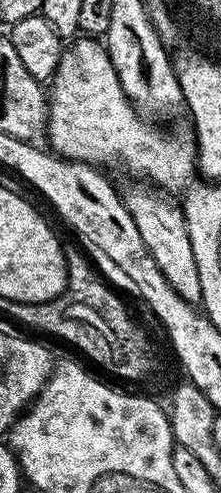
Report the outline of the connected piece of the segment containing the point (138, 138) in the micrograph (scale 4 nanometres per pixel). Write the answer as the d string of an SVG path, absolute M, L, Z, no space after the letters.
M88 35L82 36L80 39L74 40L72 42L73 45L64 50L61 54L61 63L57 66L57 72L55 74L55 82L57 81L57 86L54 87L53 93L51 89L51 97L52 100L49 101L49 119L47 122L47 138L49 137L49 141L54 145L52 148L54 150L59 151L60 156L71 160L71 161L84 161L87 165L92 165L94 167L100 166L100 161L122 161L123 164L126 165L127 168L130 169L133 173L138 173L141 178L146 182L152 183L154 186L160 187L165 191L173 191L169 189L177 189L180 187L184 181L189 181L192 179L193 175L195 177L195 157L194 154L188 153L187 150L184 149L183 146L180 145L179 142L176 141L175 138L172 137L171 134L165 134L163 130L156 129L153 124L150 123L138 110L135 108L132 101L129 100L128 97L125 96L123 90L121 90L121 84L119 83L119 79L117 78L117 72L115 71L115 67L111 63L111 59L109 58L109 53L105 50L104 44L100 40L94 39Z

